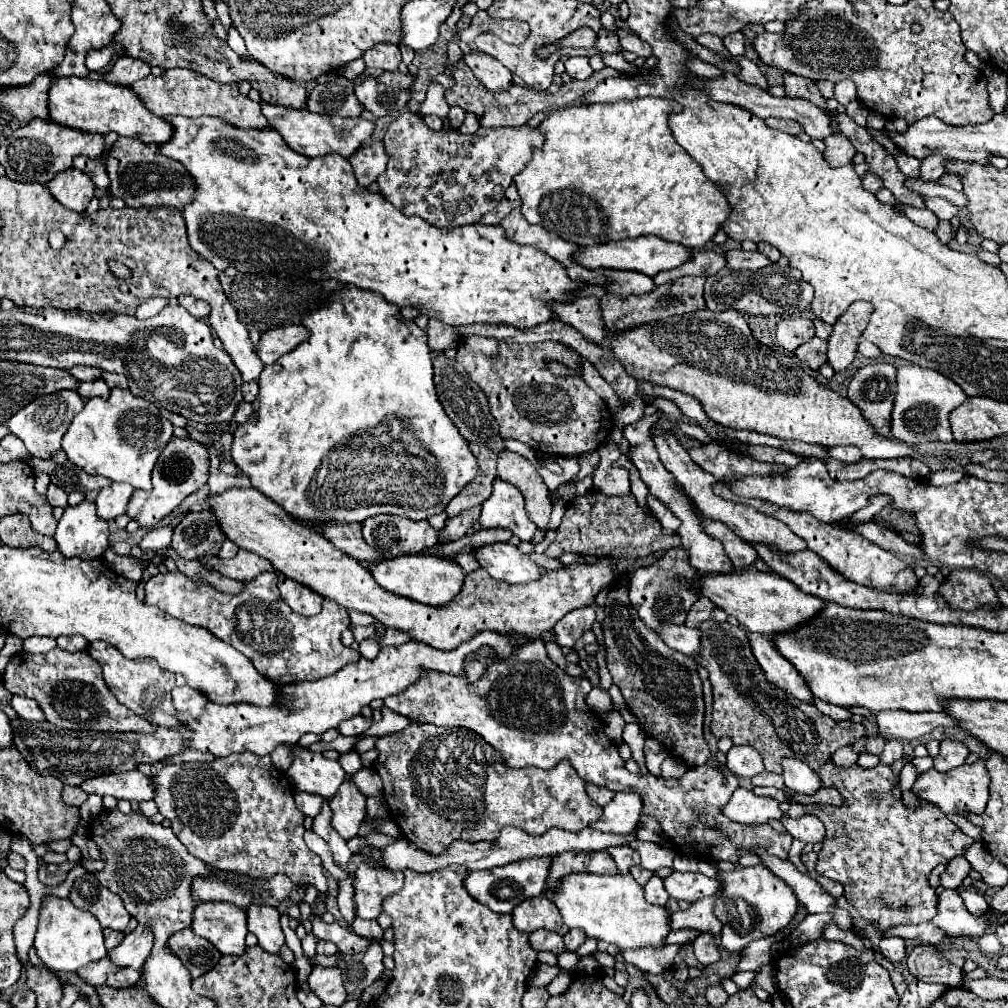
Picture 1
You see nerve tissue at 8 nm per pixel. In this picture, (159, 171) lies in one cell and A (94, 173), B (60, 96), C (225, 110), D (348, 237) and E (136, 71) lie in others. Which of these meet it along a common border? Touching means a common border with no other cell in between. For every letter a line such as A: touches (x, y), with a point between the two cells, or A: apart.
A: touches (107, 174)
B: touches (140, 140)
C: apart
D: touches (186, 170)
E: apart

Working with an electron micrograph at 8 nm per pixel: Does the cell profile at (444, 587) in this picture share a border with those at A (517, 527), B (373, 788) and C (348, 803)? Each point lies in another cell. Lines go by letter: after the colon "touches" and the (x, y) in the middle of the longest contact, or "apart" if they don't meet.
A: apart
B: apart
C: apart

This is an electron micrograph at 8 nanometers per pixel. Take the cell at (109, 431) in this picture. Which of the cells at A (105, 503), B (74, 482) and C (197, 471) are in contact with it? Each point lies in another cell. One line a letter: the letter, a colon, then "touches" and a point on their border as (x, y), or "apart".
A: touches (125, 482)
B: touches (87, 472)
C: touches (154, 467)

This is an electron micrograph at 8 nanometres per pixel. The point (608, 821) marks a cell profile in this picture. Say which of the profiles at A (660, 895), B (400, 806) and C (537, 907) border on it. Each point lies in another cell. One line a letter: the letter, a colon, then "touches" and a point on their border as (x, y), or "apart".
A: apart
B: touches (598, 819)
C: apart

